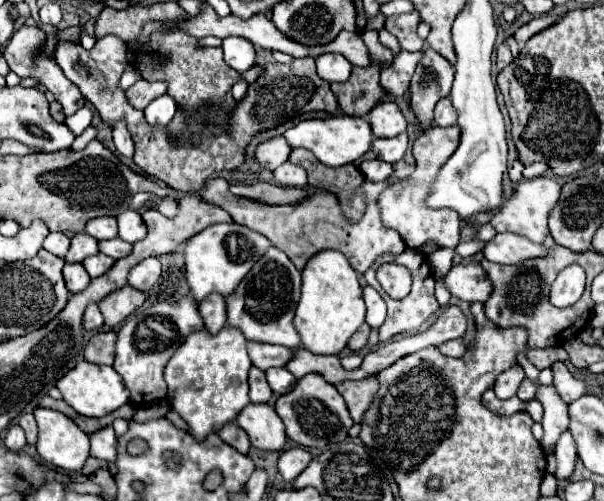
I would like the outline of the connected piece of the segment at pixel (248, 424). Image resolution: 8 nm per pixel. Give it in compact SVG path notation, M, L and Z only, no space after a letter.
M248 404L238 414L236 422L258 450L282 450L286 444L284 424L268 404Z

